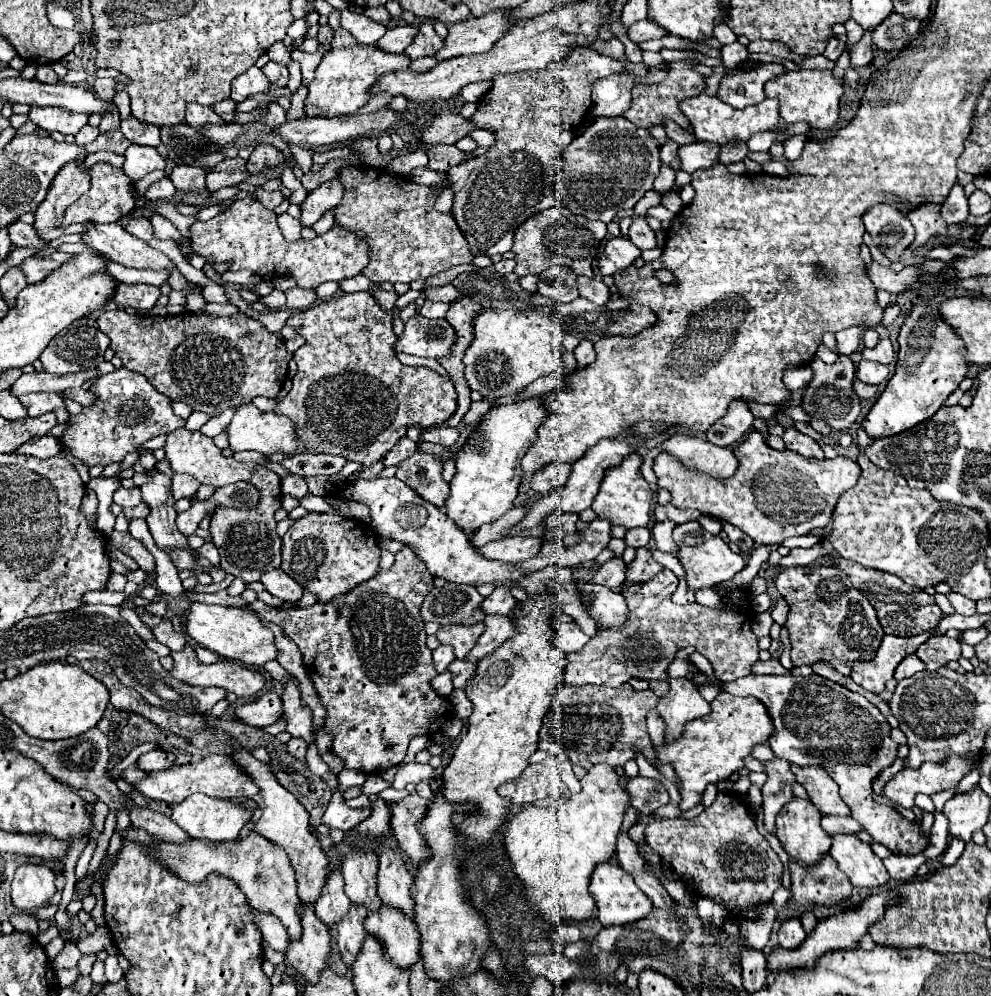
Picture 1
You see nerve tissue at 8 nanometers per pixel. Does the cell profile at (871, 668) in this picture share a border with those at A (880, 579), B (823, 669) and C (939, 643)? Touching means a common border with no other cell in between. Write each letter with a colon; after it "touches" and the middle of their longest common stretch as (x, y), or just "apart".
A: touches (911, 635)
B: touches (856, 683)
C: touches (922, 643)

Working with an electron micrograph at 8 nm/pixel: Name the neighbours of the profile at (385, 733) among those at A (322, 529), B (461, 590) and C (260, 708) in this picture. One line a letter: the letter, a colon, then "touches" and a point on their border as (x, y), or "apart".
A: touches (350, 590)
B: touches (422, 603)
C: apart

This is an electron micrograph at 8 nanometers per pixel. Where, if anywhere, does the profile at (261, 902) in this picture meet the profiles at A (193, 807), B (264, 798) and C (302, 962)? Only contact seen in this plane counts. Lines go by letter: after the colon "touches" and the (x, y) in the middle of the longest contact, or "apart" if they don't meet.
A: touches (215, 842)
B: touches (288, 857)
C: touches (301, 924)

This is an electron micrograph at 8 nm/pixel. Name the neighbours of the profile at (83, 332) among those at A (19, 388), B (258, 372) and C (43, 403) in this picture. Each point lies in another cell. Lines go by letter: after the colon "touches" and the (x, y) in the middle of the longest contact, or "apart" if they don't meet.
A: touches (69, 373)
B: touches (103, 332)
C: apart

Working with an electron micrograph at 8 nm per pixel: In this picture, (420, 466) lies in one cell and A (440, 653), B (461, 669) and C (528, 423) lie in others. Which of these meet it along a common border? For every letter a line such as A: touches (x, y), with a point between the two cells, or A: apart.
A: apart
B: apart
C: touches (447, 495)

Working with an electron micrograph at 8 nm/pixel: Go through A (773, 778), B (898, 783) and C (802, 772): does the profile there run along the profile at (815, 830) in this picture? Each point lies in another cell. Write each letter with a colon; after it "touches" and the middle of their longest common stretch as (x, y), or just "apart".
A: touches (778, 812)
B: apart
C: touches (815, 806)

